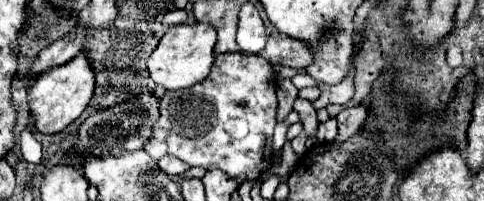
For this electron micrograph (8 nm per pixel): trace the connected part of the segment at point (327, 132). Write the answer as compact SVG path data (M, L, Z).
M330 117L328 121L320 123L316 137L318 137L318 141L330 141L336 137L336 133L338 133L338 121L336 121L336 117Z

